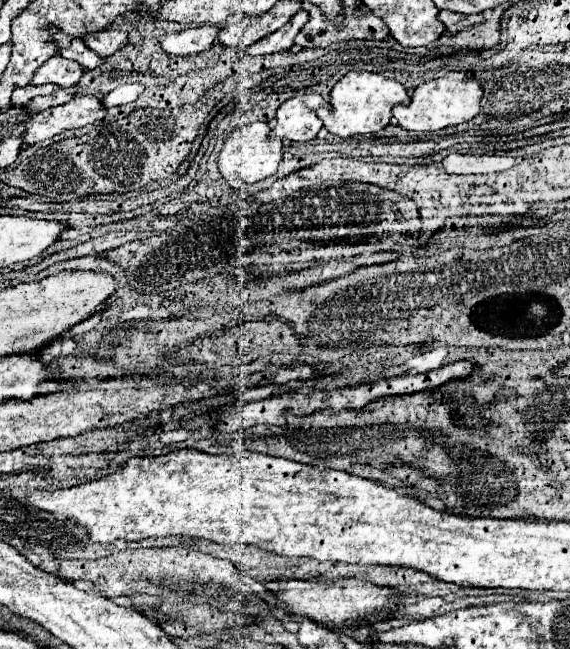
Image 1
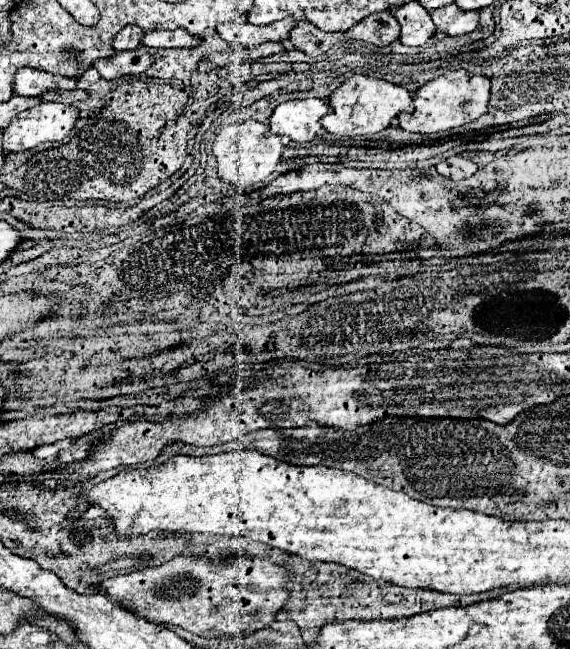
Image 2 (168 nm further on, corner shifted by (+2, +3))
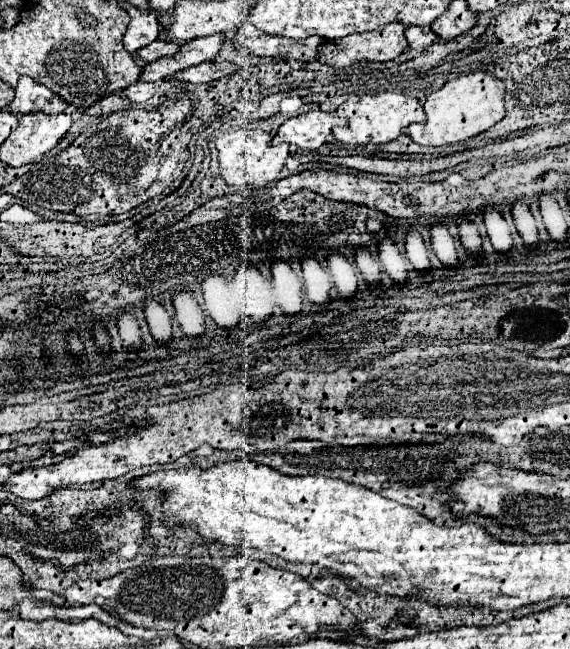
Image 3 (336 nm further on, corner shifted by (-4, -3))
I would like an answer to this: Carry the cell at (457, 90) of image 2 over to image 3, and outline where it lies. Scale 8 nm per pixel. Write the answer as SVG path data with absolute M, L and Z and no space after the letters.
M474 72L446 82L440 90L432 92L424 104L426 122L410 124L408 136L426 146L442 146L472 138L486 132L504 118L504 84L490 72Z

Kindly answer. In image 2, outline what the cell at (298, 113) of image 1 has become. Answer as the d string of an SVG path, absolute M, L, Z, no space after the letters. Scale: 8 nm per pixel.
M320 98L282 102L270 116L270 134L286 134L300 144L310 142L322 128L320 120L328 112L330 106Z

